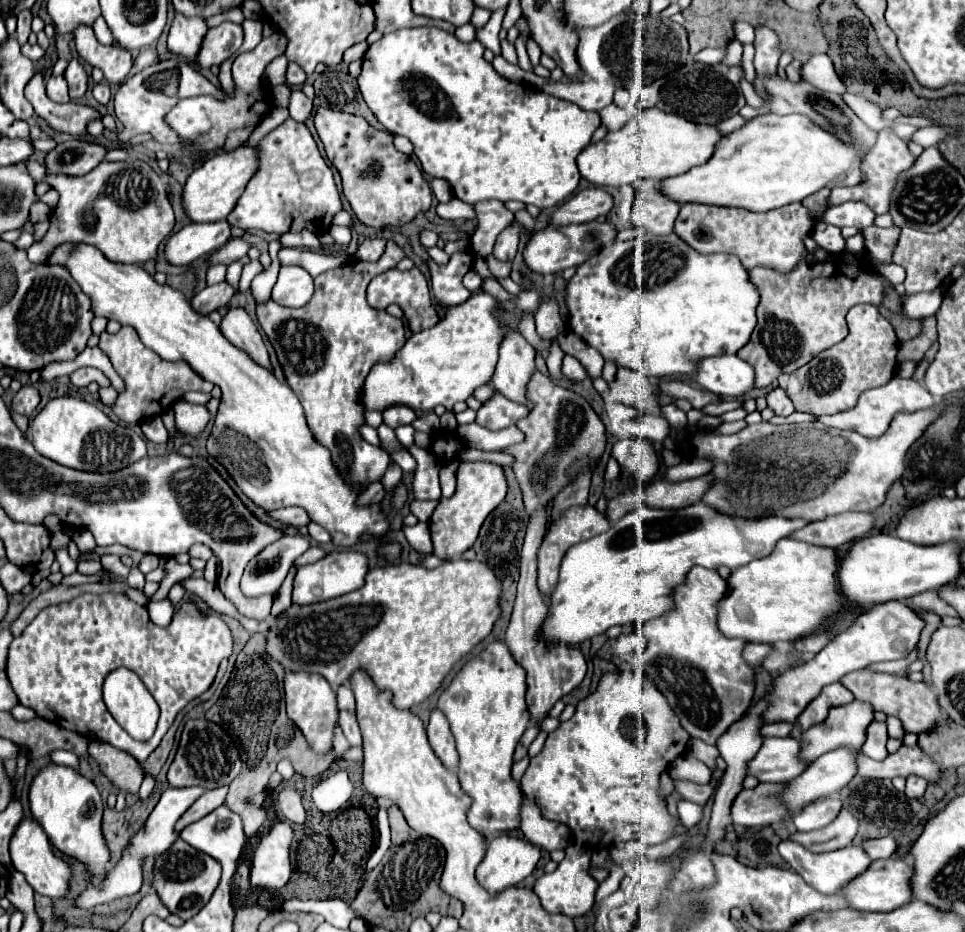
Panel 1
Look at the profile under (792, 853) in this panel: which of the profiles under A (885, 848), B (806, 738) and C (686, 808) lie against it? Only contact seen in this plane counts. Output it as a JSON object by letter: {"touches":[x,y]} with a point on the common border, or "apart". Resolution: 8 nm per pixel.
{"A":{"touches":[866,852]},"B":"apart","C":"apart"}

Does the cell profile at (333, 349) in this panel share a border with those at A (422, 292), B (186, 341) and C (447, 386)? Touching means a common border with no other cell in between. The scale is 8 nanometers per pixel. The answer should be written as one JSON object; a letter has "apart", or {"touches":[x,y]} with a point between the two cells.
{"A":{"touches":[367,286]},"B":{"touches":[320,442]},"C":{"touches":[370,370]}}

